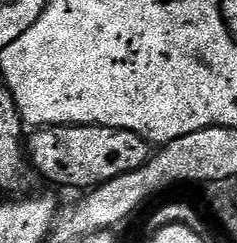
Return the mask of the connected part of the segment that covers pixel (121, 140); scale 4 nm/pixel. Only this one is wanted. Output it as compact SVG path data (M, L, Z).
M72 124L35 129L30 135L26 140L27 157L37 175L58 186L82 188L78 190L89 190L120 174L135 172L152 155L149 141L116 127Z

